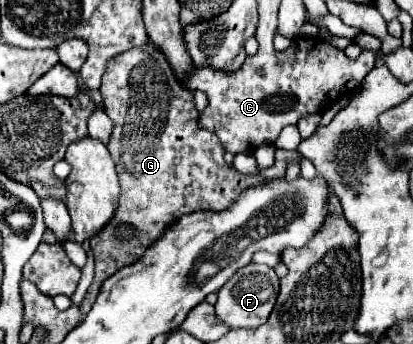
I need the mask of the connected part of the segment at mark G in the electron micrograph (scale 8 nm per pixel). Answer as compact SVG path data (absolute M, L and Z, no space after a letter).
M151 41L117 55L109 63L101 95L105 113L113 121L109 151L117 165L121 197L111 221L91 239L95 279L79 305L83 317L93 307L103 281L121 267L139 261L147 247L177 223L183 213L225 211L245 189L281 179L291 163L301 163L303 159L299 151L277 149L275 163L263 169L261 175L243 175L229 169L219 139L197 125L199 111L193 107L193 93L179 85L167 57Z

